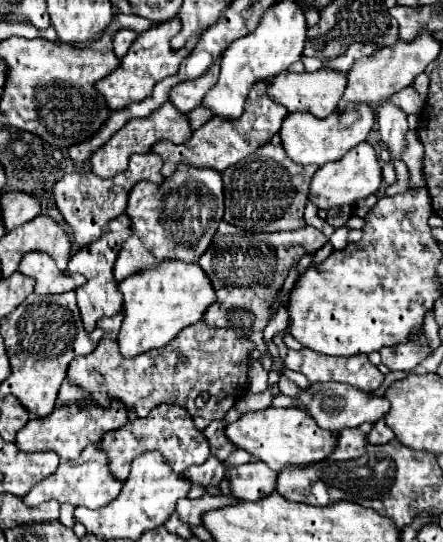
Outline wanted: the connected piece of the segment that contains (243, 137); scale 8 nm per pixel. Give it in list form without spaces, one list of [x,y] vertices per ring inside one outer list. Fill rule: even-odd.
[[[257,81],[251,91],[249,97],[245,101],[245,113],[237,119],[237,121],[225,121],[223,117],[211,117],[205,125],[201,125],[193,137],[187,143],[175,145],[171,141],[159,141],[153,147],[153,153],[161,155],[165,159],[163,165],[163,175],[169,177],[175,173],[175,167],[179,163],[187,163],[187,165],[201,165],[201,167],[213,167],[217,171],[223,171],[227,167],[231,167],[233,163],[241,161],[243,157],[247,157],[249,153],[255,153],[261,145],[269,143],[271,137],[275,133],[279,133],[283,119],[287,117],[287,109],[283,105],[279,105],[277,101],[273,101],[267,93],[267,83],[265,81]]]

